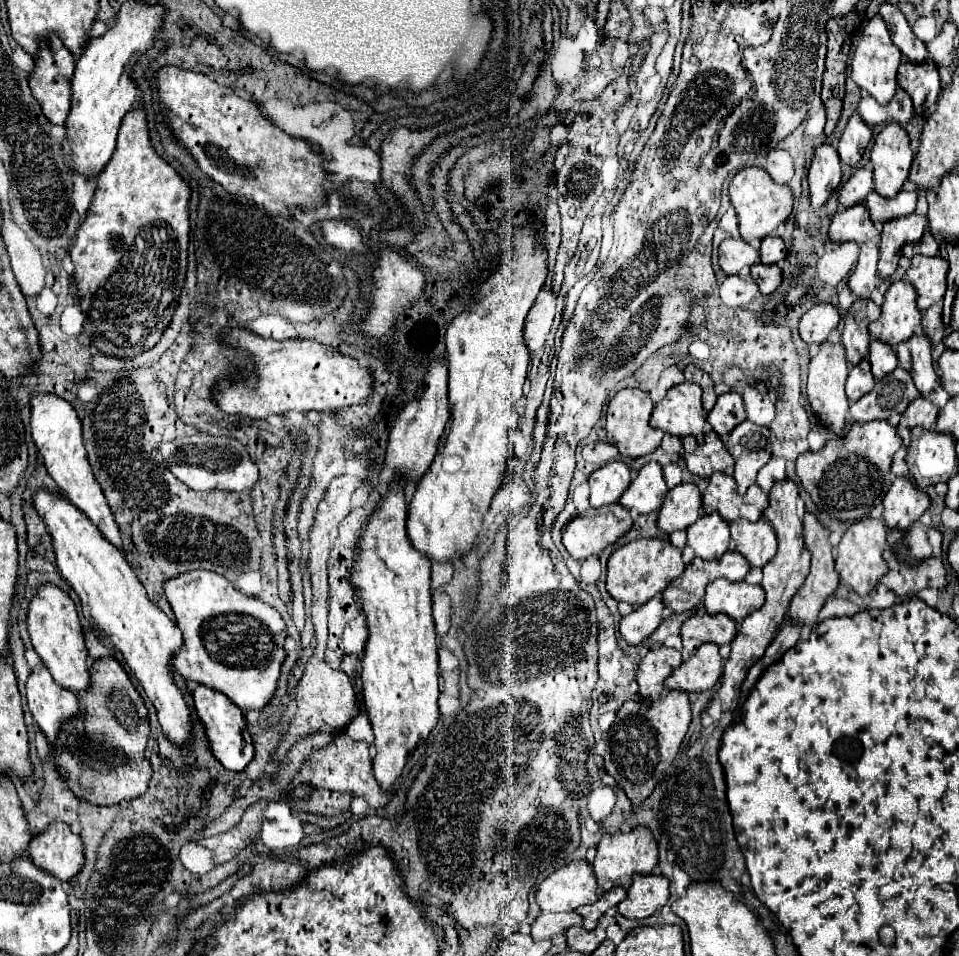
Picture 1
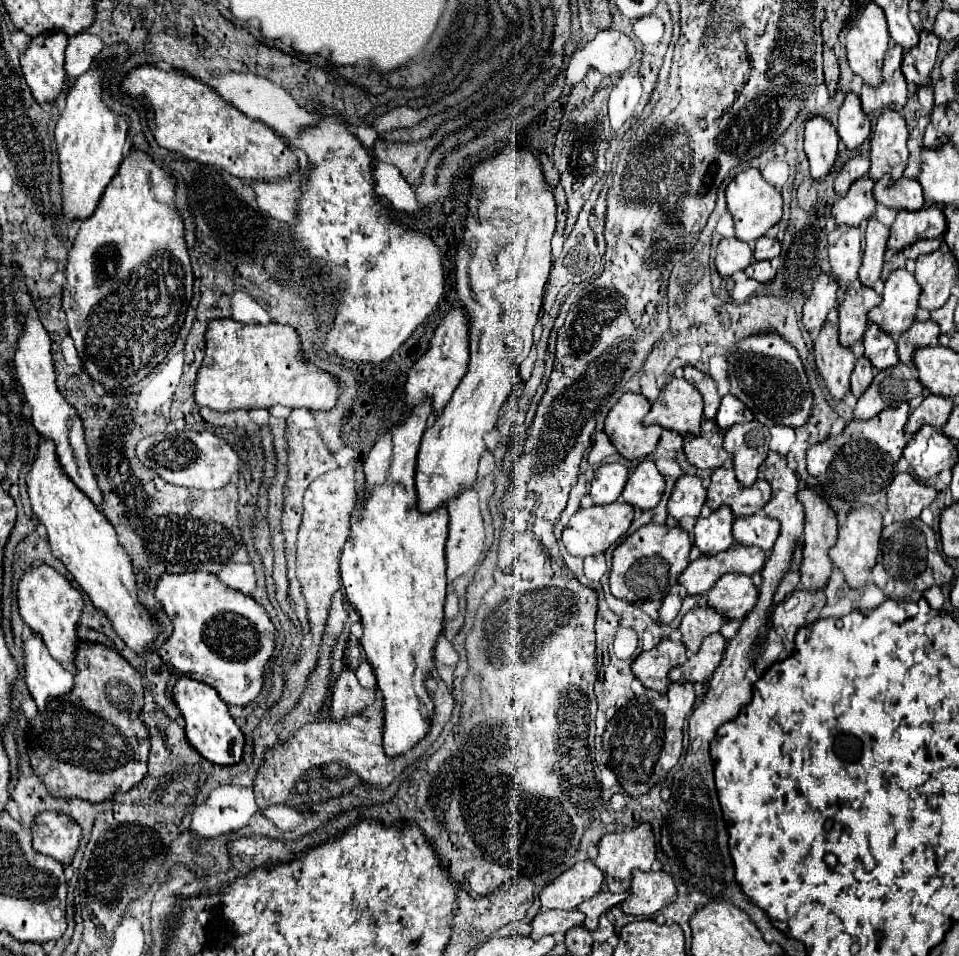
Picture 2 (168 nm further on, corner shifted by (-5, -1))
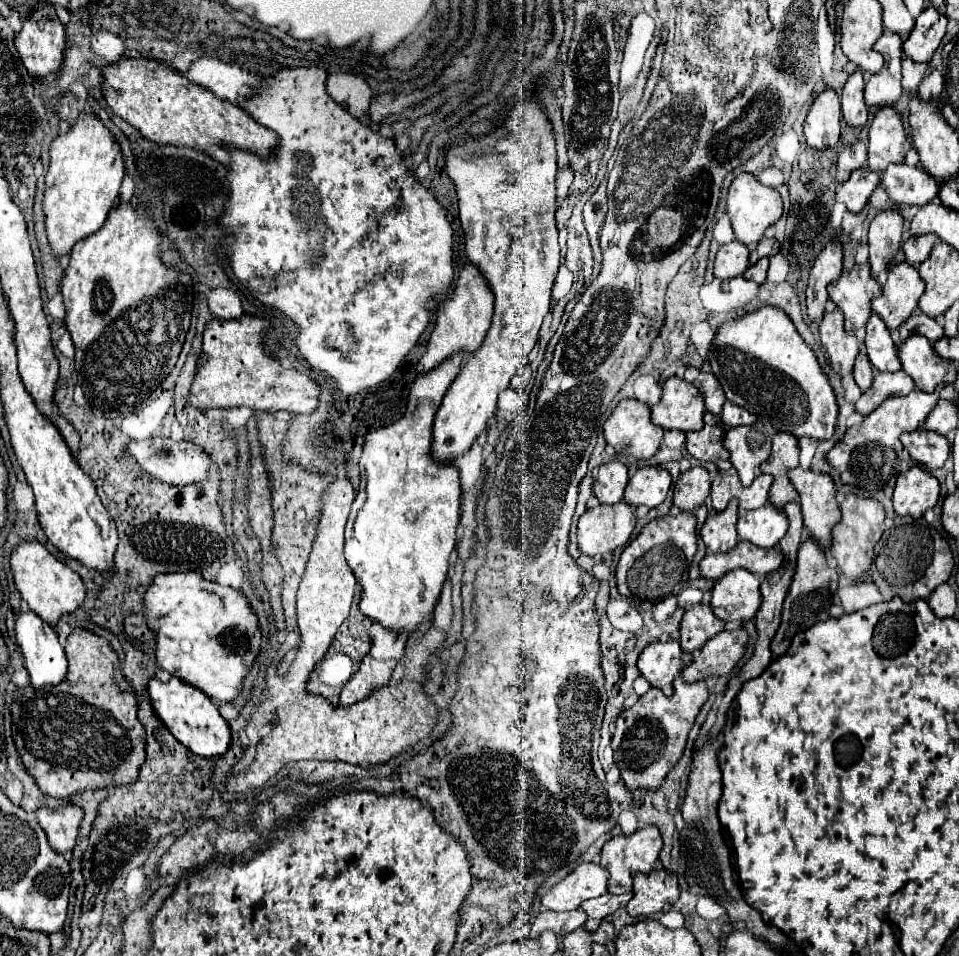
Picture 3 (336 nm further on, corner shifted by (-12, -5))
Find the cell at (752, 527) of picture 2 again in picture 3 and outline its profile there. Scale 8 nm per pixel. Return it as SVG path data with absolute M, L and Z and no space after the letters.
M763 506L753 512L741 512L737 522L737 534L741 540L747 540L759 548L775 548L787 532L785 514Z

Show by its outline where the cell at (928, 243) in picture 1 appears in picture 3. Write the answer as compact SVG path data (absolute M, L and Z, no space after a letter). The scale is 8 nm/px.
M929 234L929 236L913 236L903 244L903 252L907 256L907 262L913 266L919 266L921 262L925 262L933 250L937 242L937 236Z

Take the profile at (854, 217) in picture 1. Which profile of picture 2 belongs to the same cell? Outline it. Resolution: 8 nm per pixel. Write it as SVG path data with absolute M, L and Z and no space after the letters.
M870 176L854 180L854 184L848 188L846 196L840 196L832 206L836 224L860 226L866 218L872 216L872 212L876 208L876 200L872 196L872 186L874 186L874 180L870 180Z

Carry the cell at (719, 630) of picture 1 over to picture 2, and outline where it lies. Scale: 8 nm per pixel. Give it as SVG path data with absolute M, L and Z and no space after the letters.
M696 606L690 612L684 614L680 632L682 632L682 642L690 652L698 652L702 640L714 632L720 630L724 624L724 616L720 616L714 608L710 606Z

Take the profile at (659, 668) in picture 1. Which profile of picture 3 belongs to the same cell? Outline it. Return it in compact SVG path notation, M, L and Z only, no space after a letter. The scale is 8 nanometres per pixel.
M677 640L649 644L637 662L641 676L665 696L673 694L675 676L691 662L691 654L683 652Z

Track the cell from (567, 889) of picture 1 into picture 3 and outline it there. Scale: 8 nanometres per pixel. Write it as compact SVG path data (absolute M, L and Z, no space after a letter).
M589 862L579 864L567 878L555 884L541 900L541 904L555 912L577 910L583 900L603 896L607 892L607 872Z

